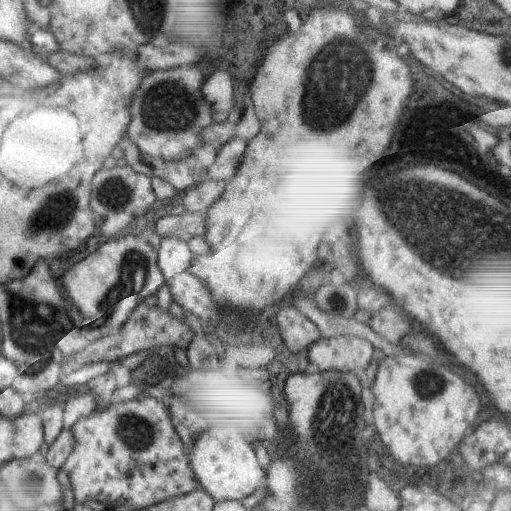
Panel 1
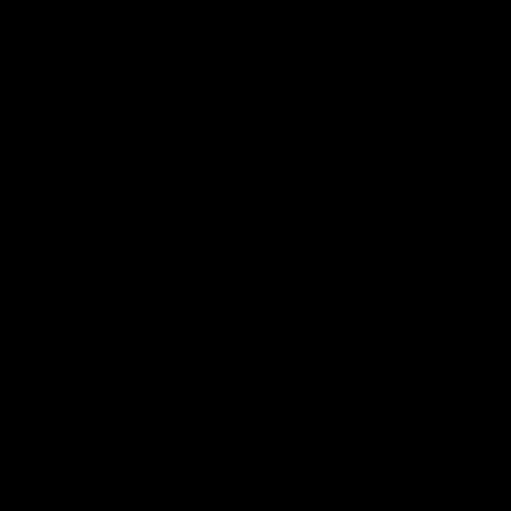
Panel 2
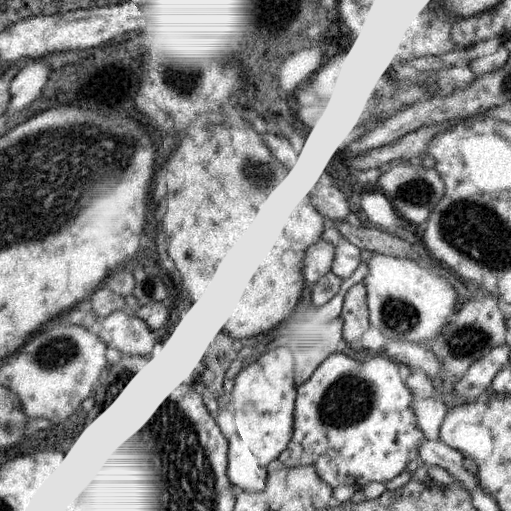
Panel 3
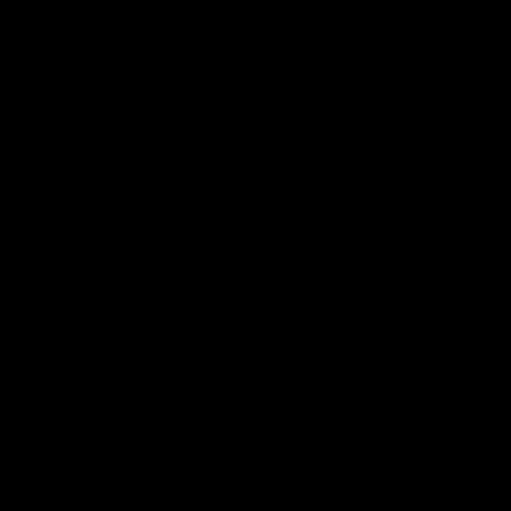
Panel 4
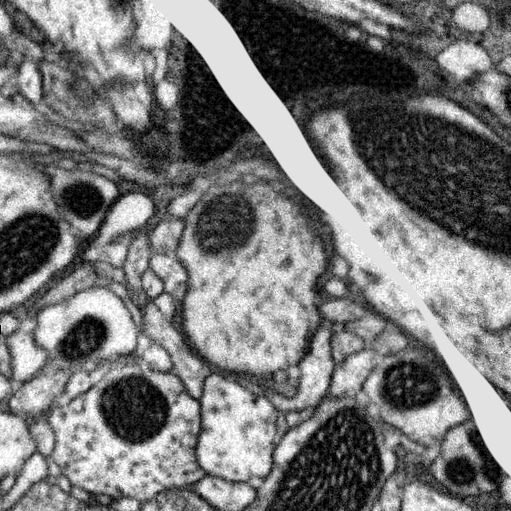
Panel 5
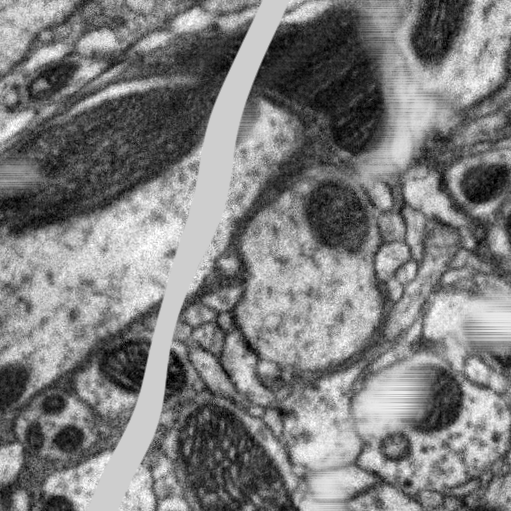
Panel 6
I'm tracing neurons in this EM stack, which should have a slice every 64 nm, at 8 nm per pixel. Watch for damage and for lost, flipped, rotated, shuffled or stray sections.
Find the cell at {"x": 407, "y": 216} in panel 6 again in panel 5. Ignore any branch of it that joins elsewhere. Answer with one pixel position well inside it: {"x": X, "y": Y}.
{"x": 137, "y": 262}

